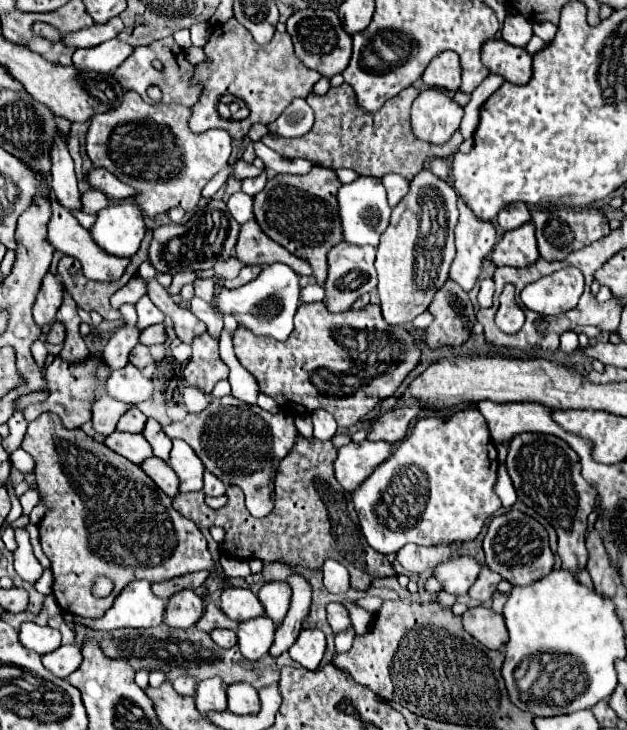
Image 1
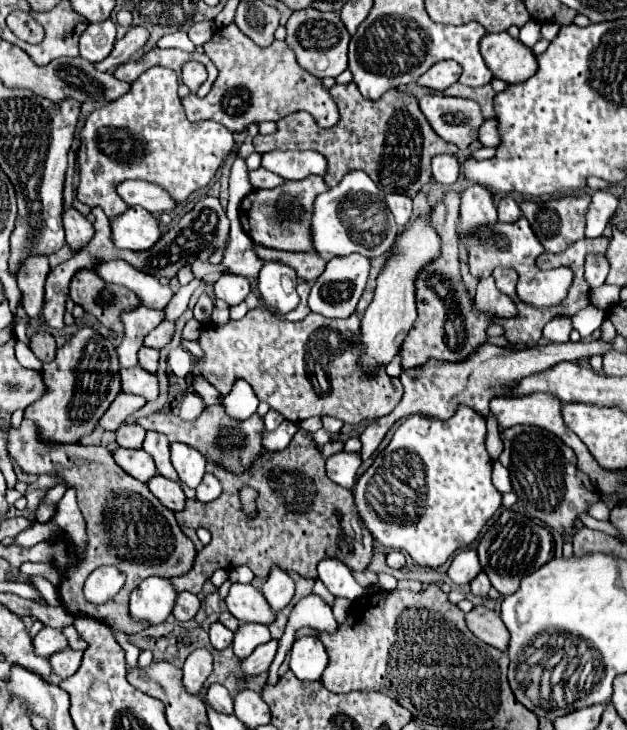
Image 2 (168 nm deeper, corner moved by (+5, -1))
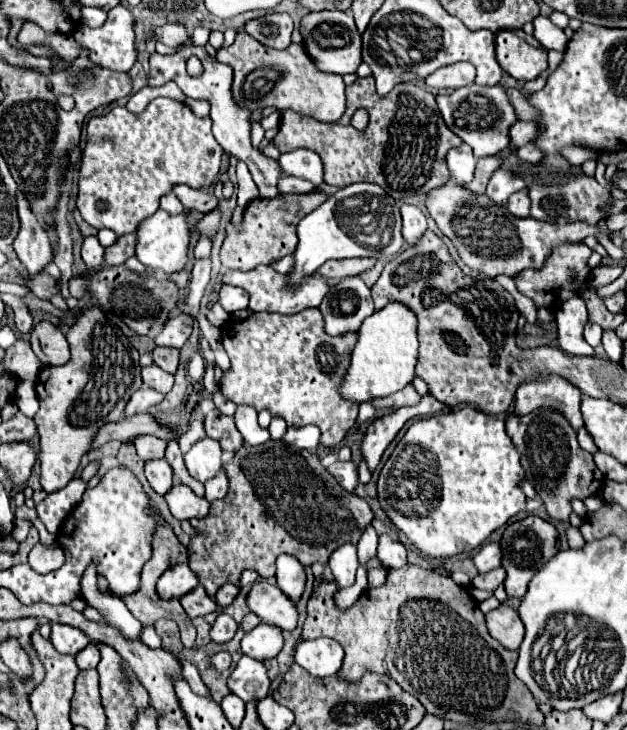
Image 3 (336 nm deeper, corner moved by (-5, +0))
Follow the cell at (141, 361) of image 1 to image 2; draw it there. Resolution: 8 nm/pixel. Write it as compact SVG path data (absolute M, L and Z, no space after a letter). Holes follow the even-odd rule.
M142 346L140 352L138 352L138 358L140 358L140 366L146 368L148 372L154 374L154 372L158 370L158 358L160 358L160 352L158 352L158 350Z

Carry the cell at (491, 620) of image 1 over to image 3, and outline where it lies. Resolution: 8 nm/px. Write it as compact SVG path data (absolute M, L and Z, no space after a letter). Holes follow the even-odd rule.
M500 605L498 609L486 613L488 633L500 641L506 649L518 649L524 637L524 625L516 613L516 609L508 605Z

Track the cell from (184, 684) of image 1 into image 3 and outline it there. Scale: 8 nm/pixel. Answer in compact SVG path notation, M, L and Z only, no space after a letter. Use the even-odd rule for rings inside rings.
M220 651L220 653L214 653L214 655L210 655L210 665L212 665L212 669L216 669L218 673L222 673L222 671L226 671L228 667L230 667L230 663L232 663L232 659L230 659L230 653L226 653L226 651Z

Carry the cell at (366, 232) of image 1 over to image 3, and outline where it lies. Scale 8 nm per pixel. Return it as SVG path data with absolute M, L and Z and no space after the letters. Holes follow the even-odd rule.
M358 181L330 195L318 209L298 223L298 247L294 251L294 267L286 275L292 289L330 259L346 257L394 257L402 251L402 217L398 203L376 183Z

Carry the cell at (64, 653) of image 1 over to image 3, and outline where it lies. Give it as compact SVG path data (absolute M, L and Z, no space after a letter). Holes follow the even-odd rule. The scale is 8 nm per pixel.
M88 645L80 653L76 653L76 665L78 665L80 671L84 671L84 669L96 669L98 661L100 661L100 651L94 645Z

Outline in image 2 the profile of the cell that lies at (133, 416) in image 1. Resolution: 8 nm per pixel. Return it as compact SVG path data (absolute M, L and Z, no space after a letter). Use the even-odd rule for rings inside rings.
M122 424L118 430L116 430L116 440L122 448L142 448L142 442L144 442L144 436L146 436L146 430L142 430L142 426L138 424Z

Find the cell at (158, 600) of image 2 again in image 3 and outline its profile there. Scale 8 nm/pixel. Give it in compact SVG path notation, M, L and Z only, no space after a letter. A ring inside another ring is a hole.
M174 565L168 569L156 583L158 597L164 601L170 599L180 599L182 595L190 593L198 585L196 575L190 571L188 565Z

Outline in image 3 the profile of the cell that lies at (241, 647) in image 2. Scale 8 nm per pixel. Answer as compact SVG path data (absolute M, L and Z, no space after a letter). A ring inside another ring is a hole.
M260 623L242 639L242 653L258 657L260 661L276 657L280 649L282 649L282 631L274 625Z

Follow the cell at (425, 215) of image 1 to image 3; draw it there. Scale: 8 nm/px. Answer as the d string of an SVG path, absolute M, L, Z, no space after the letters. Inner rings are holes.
M392 301L384 309L372 313L360 327L358 343L352 351L350 369L342 381L342 395L350 401L364 403L374 397L386 397L404 389L414 377L418 359L418 325L416 313L404 303Z

